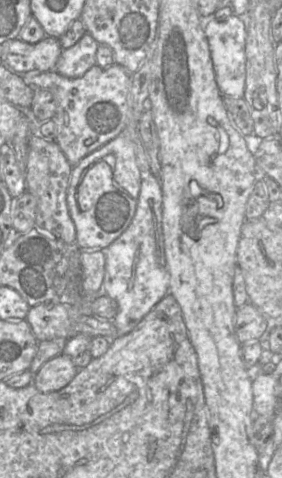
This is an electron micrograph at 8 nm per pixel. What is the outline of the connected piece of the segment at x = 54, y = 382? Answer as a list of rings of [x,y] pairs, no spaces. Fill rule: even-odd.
[[[58,354],[46,361],[34,374],[33,385],[42,393],[57,391],[65,387],[79,368],[65,354]]]

